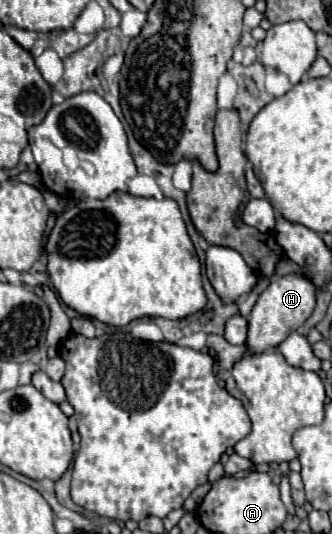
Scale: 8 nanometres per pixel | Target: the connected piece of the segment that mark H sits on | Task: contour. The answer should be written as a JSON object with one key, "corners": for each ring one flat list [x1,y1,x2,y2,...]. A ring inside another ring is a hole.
{"corners":[[298,274,274,278,266,286,266,290,258,296,250,312,246,348,252,354,262,354,270,348,278,348,294,330,298,330,310,318,314,304,316,304,316,286,308,278,300,278]]}

